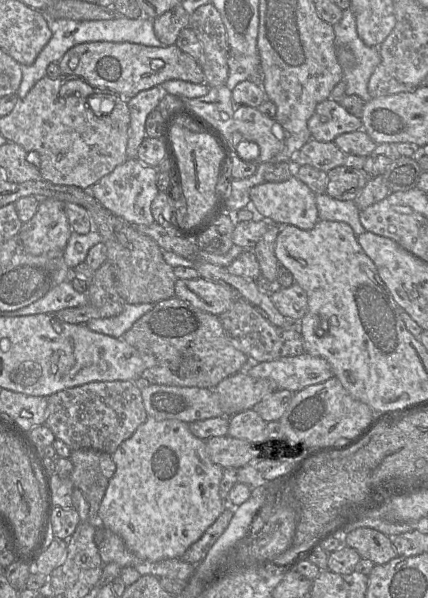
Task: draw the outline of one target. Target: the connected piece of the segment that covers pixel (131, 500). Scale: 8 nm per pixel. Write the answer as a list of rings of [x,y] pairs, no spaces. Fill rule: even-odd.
[[[148,417],[134,434],[112,453],[116,471],[109,481],[98,510],[100,526],[121,537],[126,547],[143,560],[156,562],[180,559],[224,511],[219,494],[223,468],[209,458],[205,441],[191,433],[188,423]]]

